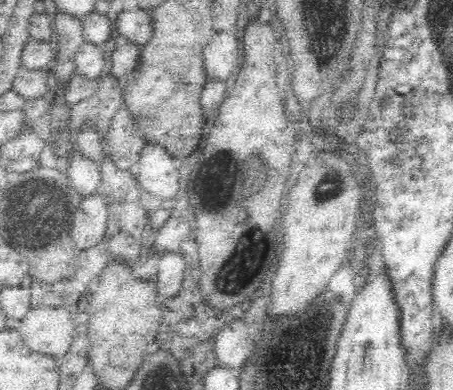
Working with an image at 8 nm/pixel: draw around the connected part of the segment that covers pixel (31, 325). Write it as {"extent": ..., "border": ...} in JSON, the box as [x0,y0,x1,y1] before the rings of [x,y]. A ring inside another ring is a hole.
{"extent":[21,308,75,358],"border":[[[33,308],[23,320],[21,330],[25,346],[33,352],[53,358],[65,356],[73,343],[75,326],[65,310]]]}

